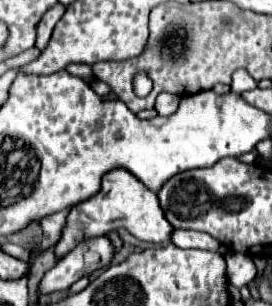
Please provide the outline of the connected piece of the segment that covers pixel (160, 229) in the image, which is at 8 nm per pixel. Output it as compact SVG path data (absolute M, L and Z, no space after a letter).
M112 169L102 177L102 187L96 195L90 199L78 203L72 207L68 215L68 223L62 231L60 243L54 247L56 261L60 261L68 251L72 251L80 241L90 237L100 237L110 233L110 229L124 227L128 229L136 239L148 241L148 243L168 243L172 225L168 225L156 193L152 193L138 177L128 173L126 169Z

